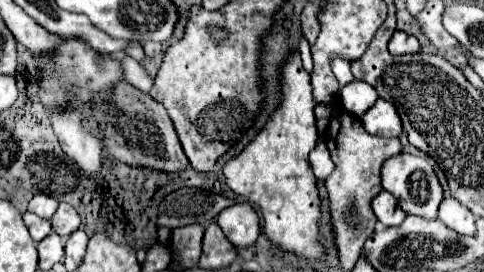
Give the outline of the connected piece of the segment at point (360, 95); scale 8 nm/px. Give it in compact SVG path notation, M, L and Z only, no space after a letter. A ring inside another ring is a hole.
M352 80L340 90L340 102L352 116L362 116L376 100L378 100L376 90L362 80Z

